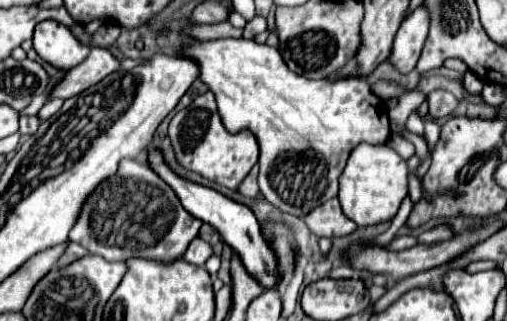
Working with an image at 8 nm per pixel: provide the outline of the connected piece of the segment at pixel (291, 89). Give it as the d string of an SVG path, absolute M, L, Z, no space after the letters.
M223 38L211 42L189 42L181 56L191 56L199 66L199 80L215 94L221 120L229 132L251 130L261 146L259 156L259 188L263 196L277 206L281 212L303 218L309 210L321 206L323 202L337 196L339 176L351 150L361 144L385 144L389 140L389 118L387 104L377 98L367 82L357 78L345 78L337 82L329 80L309 80L291 72L279 50L267 44L257 44L243 38Z

